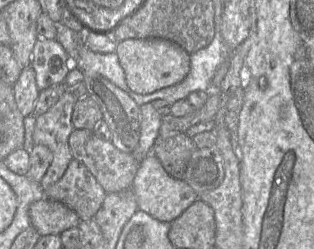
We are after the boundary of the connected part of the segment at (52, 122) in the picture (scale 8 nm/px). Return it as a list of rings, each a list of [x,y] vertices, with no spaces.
[[[65,91],[46,113],[36,117],[33,143],[46,146],[53,155],[52,162],[40,182],[43,190],[55,184],[64,175],[73,159],[68,140],[74,130],[72,113],[76,101],[71,91]]]

